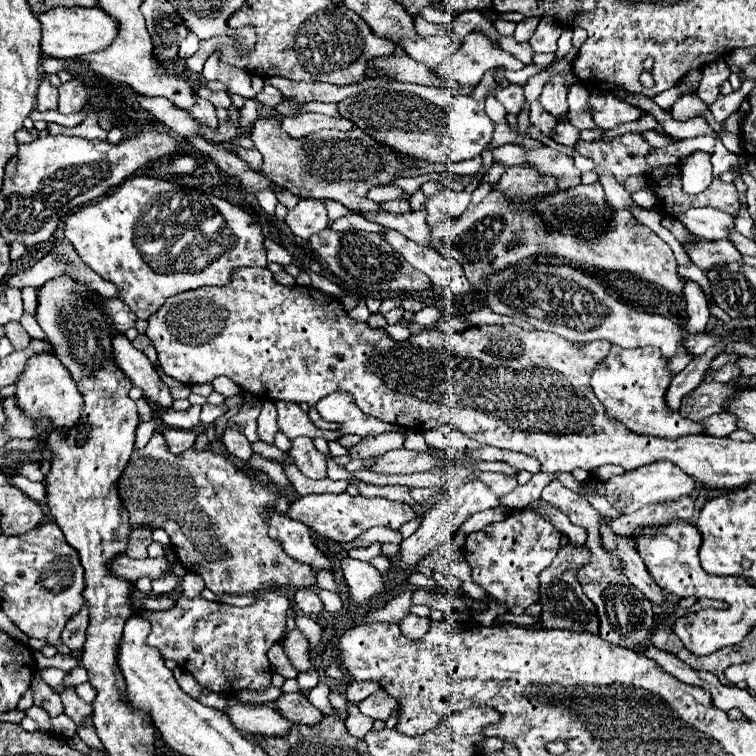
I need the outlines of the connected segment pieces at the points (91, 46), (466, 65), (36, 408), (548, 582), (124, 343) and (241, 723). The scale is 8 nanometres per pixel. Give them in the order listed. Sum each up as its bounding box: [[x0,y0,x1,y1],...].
[[39,8,117,58],[437,30,525,88],[17,352,83,426],[539,542,599,634],[113,334,173,408],[227,706,293,736]]

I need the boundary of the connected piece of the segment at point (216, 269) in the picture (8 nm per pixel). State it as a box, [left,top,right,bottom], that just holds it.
[65,176,267,320]

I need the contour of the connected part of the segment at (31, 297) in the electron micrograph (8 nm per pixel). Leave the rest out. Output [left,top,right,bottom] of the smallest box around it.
[23,288,37,314]

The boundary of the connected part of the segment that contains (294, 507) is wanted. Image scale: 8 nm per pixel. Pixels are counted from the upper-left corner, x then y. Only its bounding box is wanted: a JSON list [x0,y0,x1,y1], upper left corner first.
[287,494,415,542]

